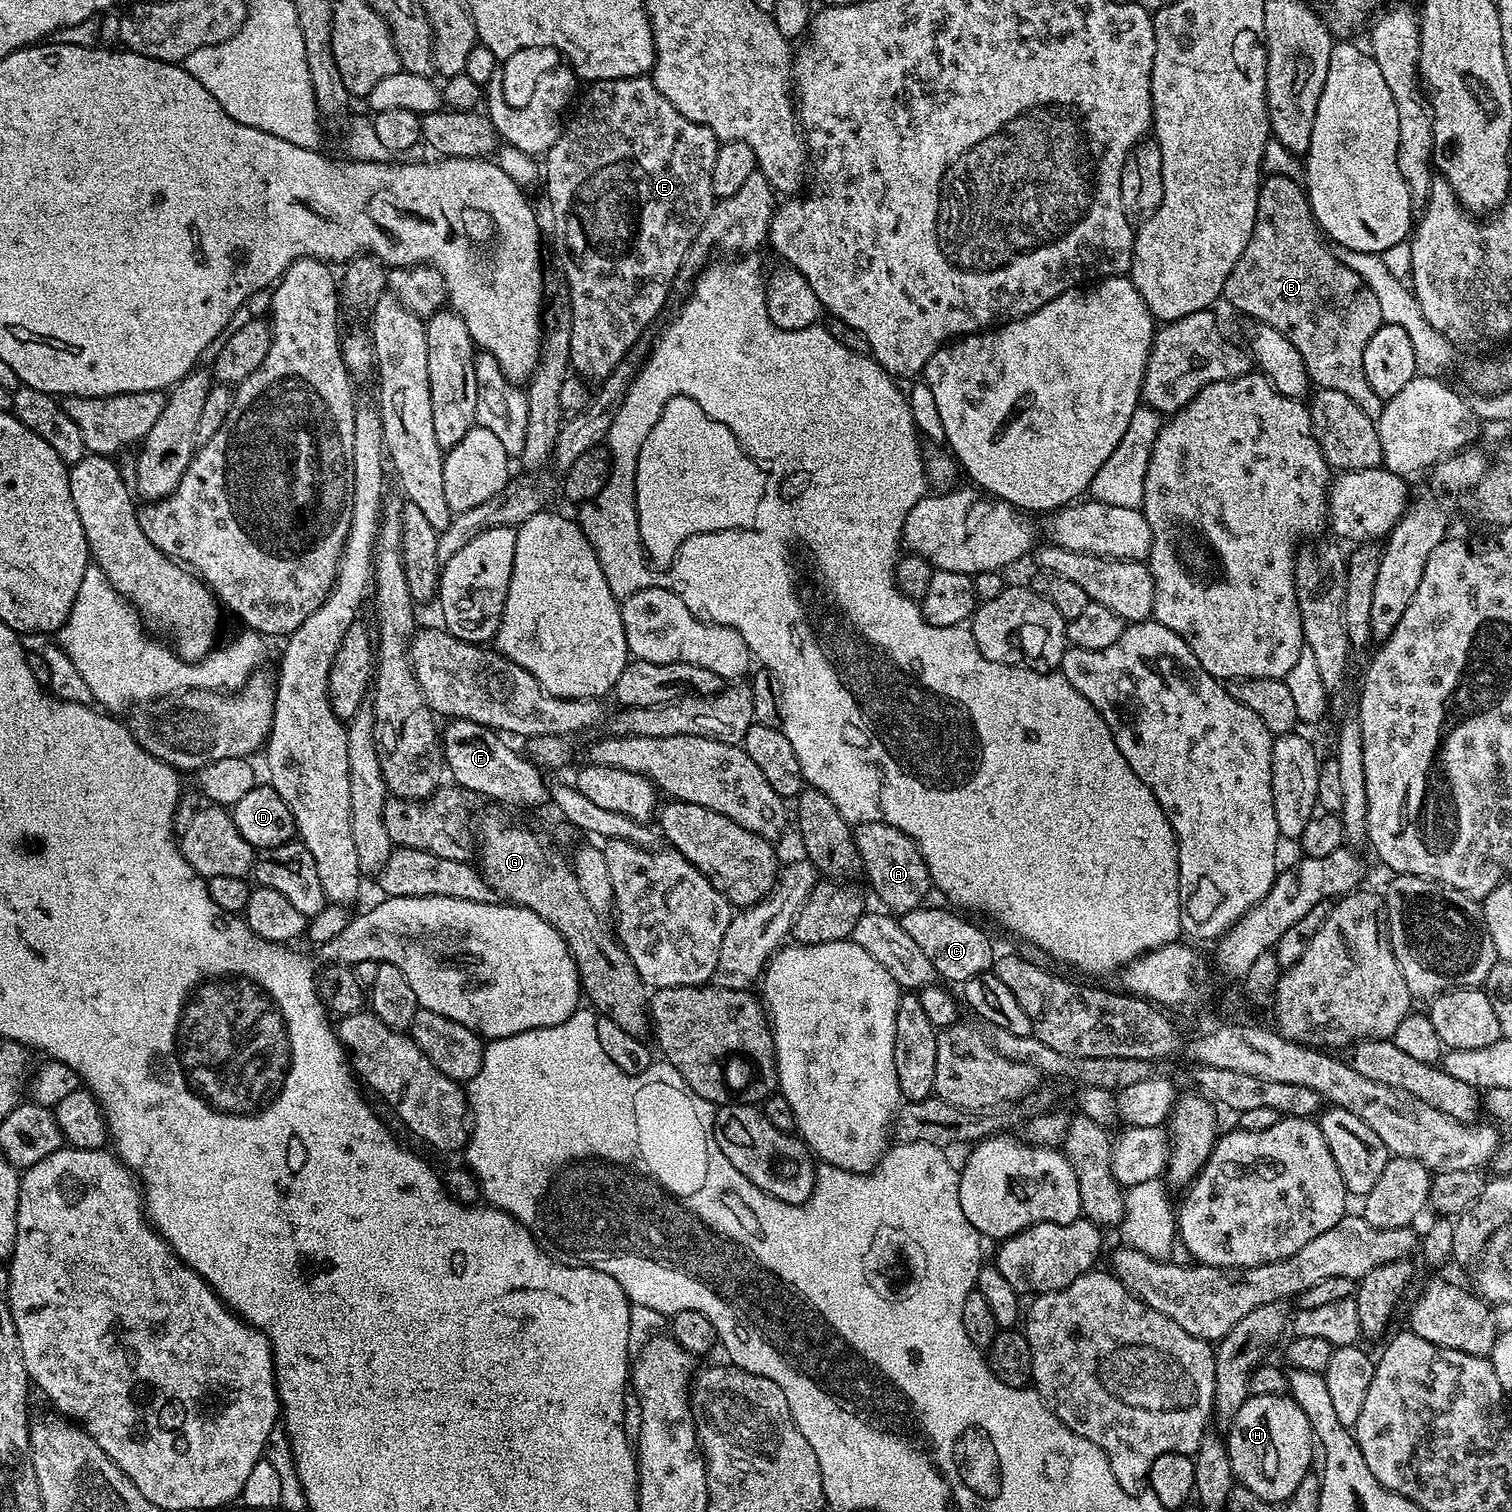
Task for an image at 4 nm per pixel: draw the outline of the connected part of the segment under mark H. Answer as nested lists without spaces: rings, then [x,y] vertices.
[[[1249,1395],[1242,1410],[1238,1410],[1231,1428],[1227,1429],[1226,1443],[1233,1477],[1268,1504],[1279,1505],[1291,1498],[1294,1490],[1298,1490],[1298,1482],[1302,1482],[1302,1478],[1310,1474],[1311,1468],[1308,1467],[1312,1464],[1312,1444],[1314,1448],[1312,1424],[1306,1414],[1302,1414],[1302,1406],[1298,1406],[1298,1402],[1294,1402],[1291,1395]]]

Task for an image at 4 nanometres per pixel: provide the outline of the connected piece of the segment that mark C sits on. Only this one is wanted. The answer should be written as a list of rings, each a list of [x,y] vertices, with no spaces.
[[[921,906],[903,913],[899,917],[902,930],[918,942],[918,947],[926,958],[934,966],[937,977],[941,981],[957,980],[963,982],[974,978],[978,974],[989,971],[994,963],[994,951],[992,952],[992,940],[976,924],[963,920],[961,913],[947,912],[944,908],[928,908]]]

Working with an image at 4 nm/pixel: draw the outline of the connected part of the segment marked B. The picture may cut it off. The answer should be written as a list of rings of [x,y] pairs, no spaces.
[[[1275,174],[1263,177],[1252,241],[1248,243],[1246,250],[1242,250],[1242,258],[1234,262],[1230,278],[1226,278],[1223,299],[1229,300],[1238,311],[1253,316],[1253,321],[1269,324],[1271,328],[1278,330],[1278,334],[1290,338],[1294,350],[1302,354],[1309,381],[1316,388],[1339,390],[1367,416],[1375,418],[1382,414],[1386,402],[1378,398],[1378,394],[1374,394],[1370,382],[1366,382],[1366,370],[1362,370],[1362,354],[1366,350],[1366,342],[1370,342],[1374,330],[1378,330],[1382,323],[1378,298],[1374,298],[1370,286],[1366,286],[1366,282],[1362,282],[1362,278],[1358,278],[1358,274],[1354,274],[1350,266],[1343,264],[1335,251],[1322,239],[1308,201],[1308,193],[1300,180]]]

